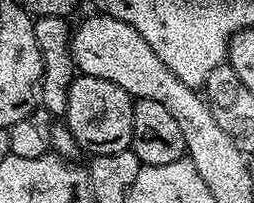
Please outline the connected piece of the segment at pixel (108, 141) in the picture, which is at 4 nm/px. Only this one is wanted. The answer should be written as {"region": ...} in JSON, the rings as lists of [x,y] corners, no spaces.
{"region":[[[79,73],[68,88],[68,106],[64,115],[64,125],[67,130],[72,132],[79,151],[86,153],[87,150],[90,156],[129,150],[132,140],[134,103],[135,99],[131,98],[128,92],[124,92],[124,88],[120,88],[120,84],[112,84],[112,80],[100,80],[100,76]]]}

